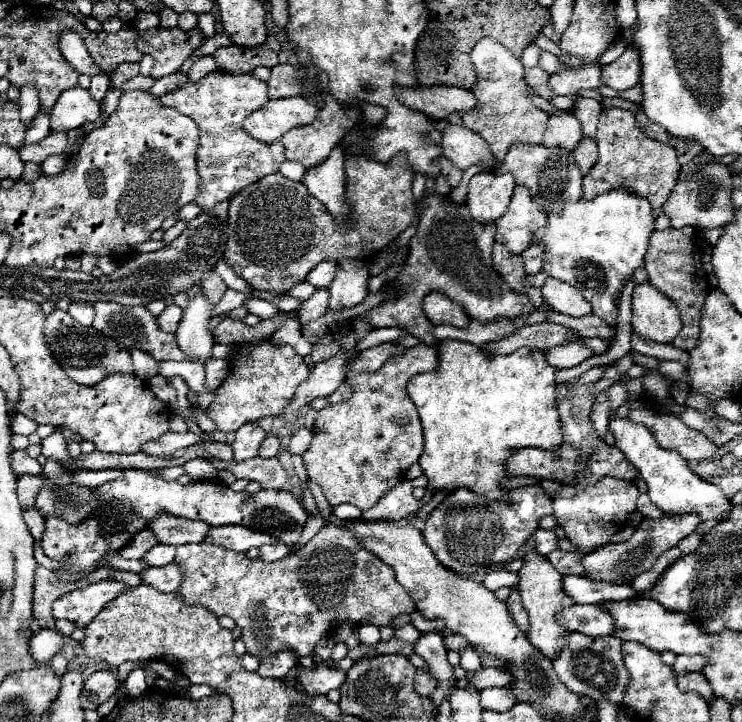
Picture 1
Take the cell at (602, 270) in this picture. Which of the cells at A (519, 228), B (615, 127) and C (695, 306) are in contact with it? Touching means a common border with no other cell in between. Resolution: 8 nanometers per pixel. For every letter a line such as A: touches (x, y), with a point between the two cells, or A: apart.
A: touches (540, 229)
B: touches (622, 188)
C: touches (647, 248)

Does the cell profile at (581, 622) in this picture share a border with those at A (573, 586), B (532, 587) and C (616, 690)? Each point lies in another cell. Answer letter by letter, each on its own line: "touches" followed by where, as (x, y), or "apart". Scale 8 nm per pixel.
A: touches (588, 603)
B: touches (559, 619)
C: touches (590, 636)

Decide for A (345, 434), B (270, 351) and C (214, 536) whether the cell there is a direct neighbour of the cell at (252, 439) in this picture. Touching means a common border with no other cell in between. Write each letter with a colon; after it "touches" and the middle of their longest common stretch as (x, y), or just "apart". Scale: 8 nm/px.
A: apart
B: touches (243, 424)
C: apart

